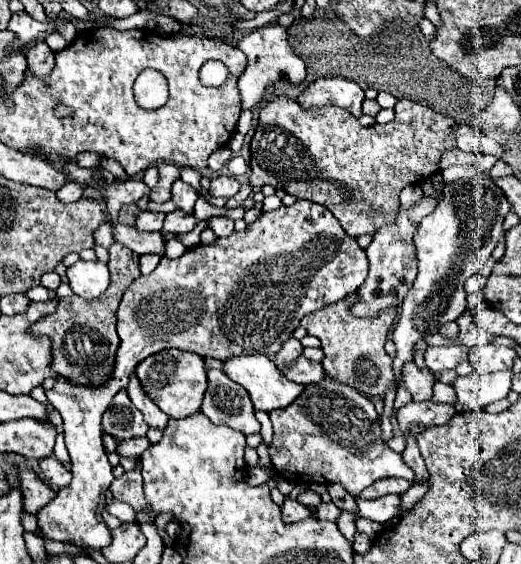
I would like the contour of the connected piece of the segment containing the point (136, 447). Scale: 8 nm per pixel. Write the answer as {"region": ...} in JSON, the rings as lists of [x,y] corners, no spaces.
{"region":[[[134,437],[134,439],[128,439],[124,441],[120,447],[118,447],[118,453],[124,455],[124,457],[140,457],[140,453],[144,453],[144,449],[150,447],[150,441],[148,437]]]}

